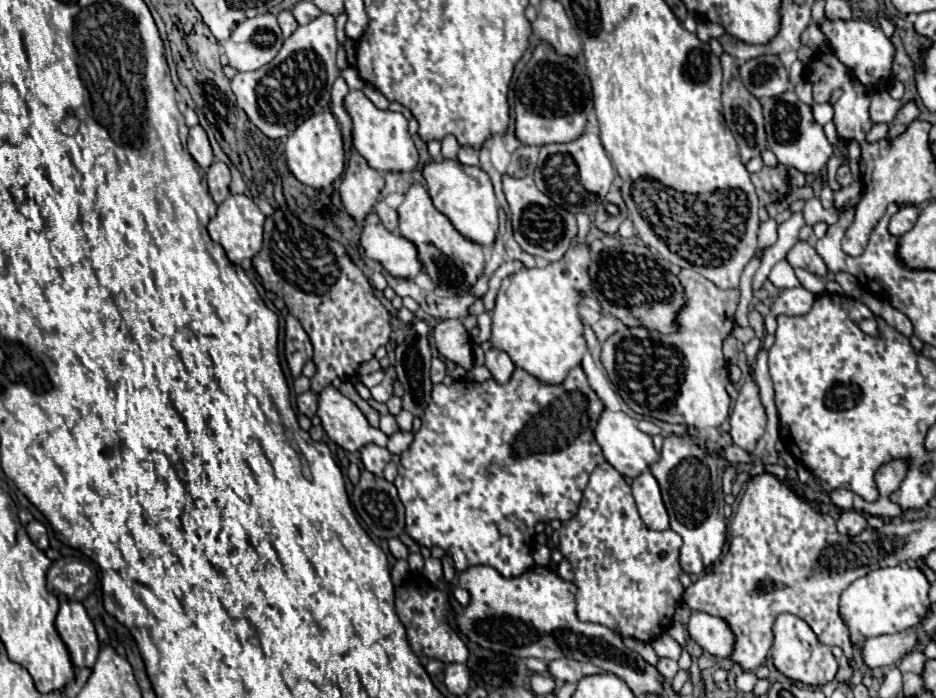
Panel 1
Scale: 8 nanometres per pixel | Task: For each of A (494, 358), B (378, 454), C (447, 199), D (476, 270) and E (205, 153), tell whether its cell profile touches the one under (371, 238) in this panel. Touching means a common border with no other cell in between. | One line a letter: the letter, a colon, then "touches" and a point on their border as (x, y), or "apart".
A: apart
B: apart
C: apart
D: touches (416, 250)
E: apart

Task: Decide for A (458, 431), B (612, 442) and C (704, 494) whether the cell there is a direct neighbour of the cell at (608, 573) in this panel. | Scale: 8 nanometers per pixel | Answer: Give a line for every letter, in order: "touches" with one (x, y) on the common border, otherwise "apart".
A: touches (583, 491)
B: touches (614, 468)
C: touches (680, 546)

